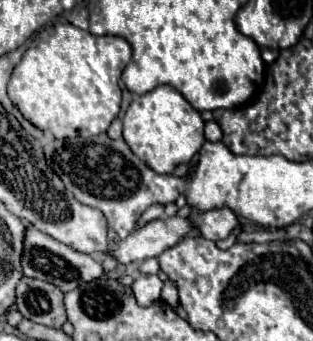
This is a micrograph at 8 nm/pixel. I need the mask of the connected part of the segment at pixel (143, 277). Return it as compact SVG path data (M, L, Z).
M140 274L140 278L136 278L132 284L132 292L140 306L150 306L152 302L160 300L160 290L162 280L154 274Z

